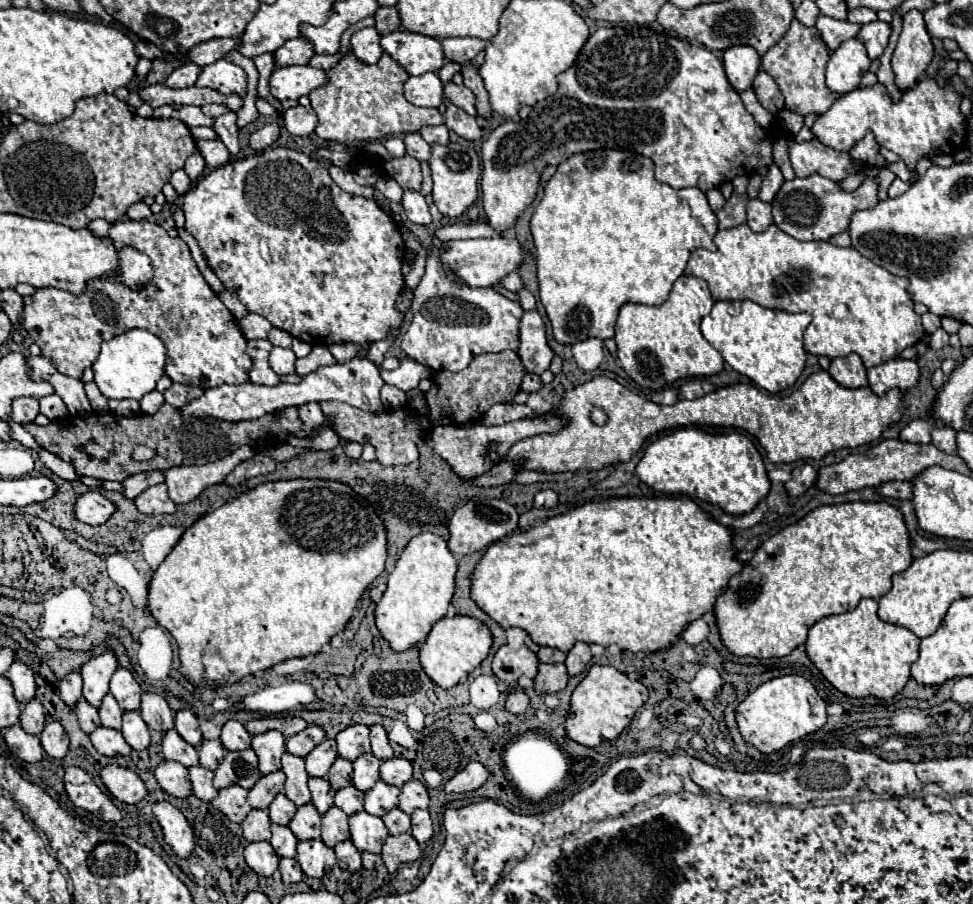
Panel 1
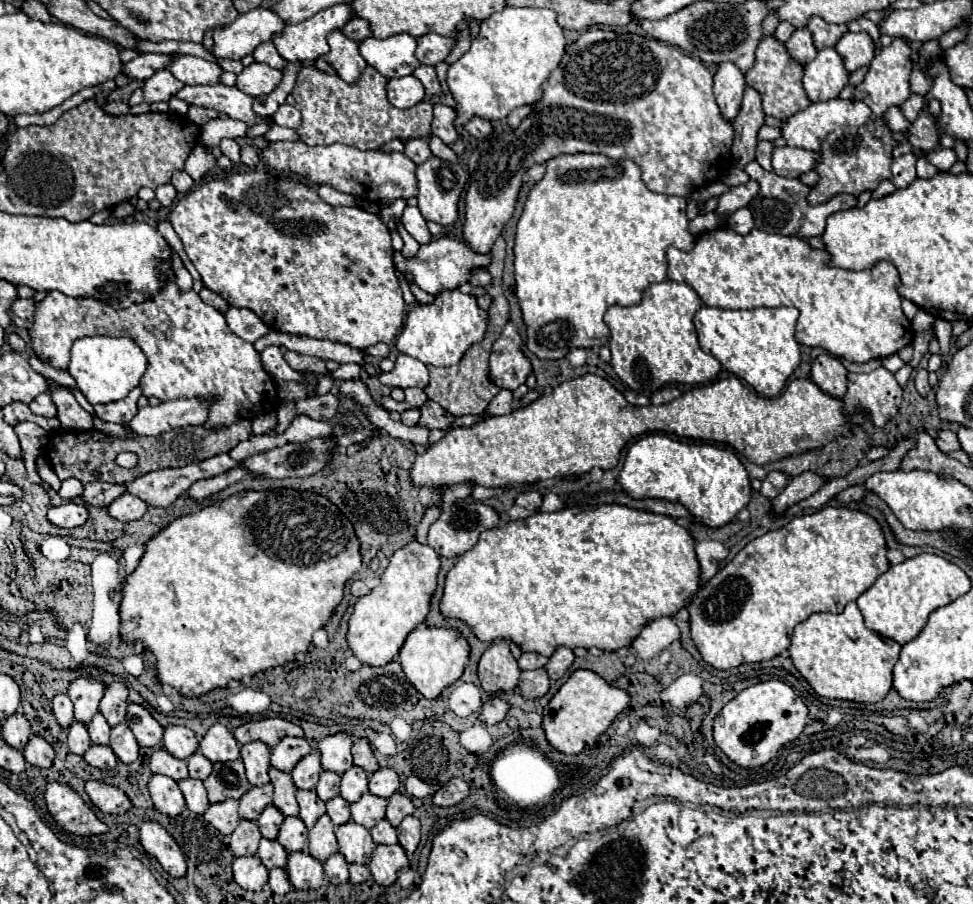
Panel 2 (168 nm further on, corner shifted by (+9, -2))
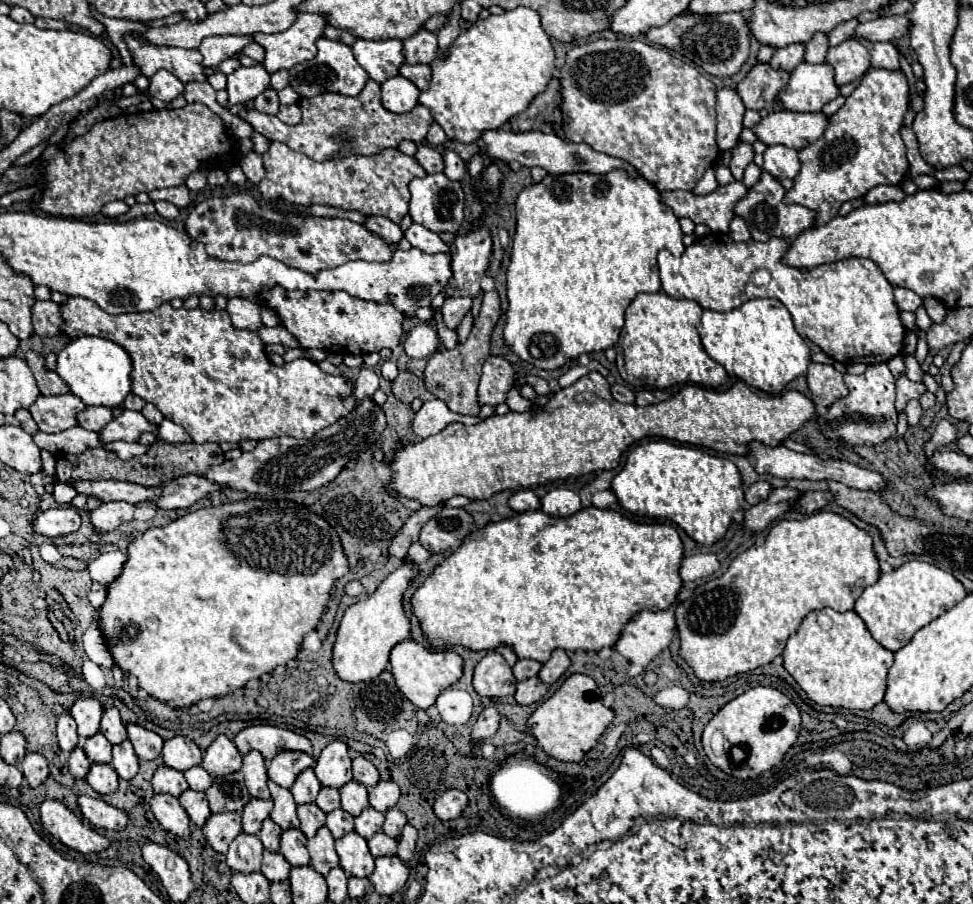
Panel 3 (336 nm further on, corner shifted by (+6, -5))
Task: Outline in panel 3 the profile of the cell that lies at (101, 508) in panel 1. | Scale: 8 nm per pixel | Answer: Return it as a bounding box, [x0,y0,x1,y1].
[33,505,81,537]

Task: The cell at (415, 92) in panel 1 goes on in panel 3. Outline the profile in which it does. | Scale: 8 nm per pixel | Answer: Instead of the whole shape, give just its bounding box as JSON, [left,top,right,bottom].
[381,75,421,113]

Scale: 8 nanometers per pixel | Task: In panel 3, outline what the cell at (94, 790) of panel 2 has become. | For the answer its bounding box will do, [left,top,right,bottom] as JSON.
[79,795,129,831]

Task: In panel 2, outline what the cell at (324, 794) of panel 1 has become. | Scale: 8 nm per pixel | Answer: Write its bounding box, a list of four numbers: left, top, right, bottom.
[296,790,326,830]

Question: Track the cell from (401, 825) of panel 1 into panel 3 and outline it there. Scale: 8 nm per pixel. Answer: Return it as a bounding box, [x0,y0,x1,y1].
[369,831,397,857]

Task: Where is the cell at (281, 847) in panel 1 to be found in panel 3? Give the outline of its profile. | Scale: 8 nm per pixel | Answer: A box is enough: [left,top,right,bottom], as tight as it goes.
[261,851,291,883]

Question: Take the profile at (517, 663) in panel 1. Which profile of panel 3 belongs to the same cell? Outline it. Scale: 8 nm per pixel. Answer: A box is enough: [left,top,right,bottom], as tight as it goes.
[473,651,517,697]

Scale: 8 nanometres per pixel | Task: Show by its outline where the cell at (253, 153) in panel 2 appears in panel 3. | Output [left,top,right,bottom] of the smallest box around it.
[241,153,265,183]

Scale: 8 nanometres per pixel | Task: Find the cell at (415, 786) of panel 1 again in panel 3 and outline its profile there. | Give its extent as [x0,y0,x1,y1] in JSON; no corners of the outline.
[383,807,407,837]

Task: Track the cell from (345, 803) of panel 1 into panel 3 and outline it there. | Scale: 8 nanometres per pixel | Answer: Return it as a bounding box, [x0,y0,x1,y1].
[325,809,353,839]

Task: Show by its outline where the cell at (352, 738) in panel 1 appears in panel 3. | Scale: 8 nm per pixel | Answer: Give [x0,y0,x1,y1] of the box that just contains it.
[315,741,353,787]

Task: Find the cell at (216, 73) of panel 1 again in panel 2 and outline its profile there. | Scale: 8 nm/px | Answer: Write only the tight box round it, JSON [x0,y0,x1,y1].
[168,54,222,84]

